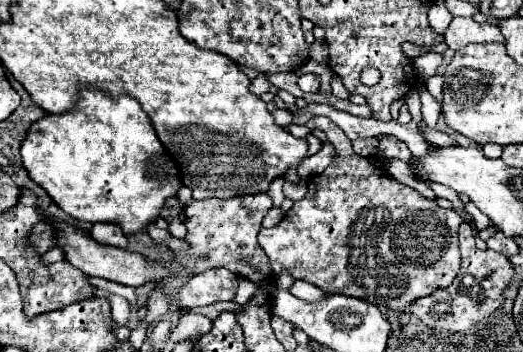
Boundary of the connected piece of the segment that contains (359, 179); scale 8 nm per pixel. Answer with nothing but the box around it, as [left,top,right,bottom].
[259,117,463,311]

